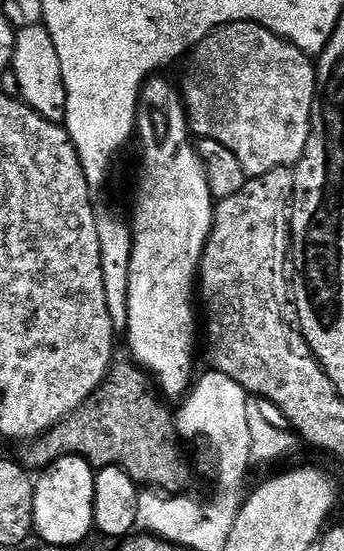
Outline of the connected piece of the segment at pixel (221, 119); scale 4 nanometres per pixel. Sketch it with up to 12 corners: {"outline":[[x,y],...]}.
{"outline":[[244,20],[190,51],[189,127],[249,178],[303,158],[306,52]]}

